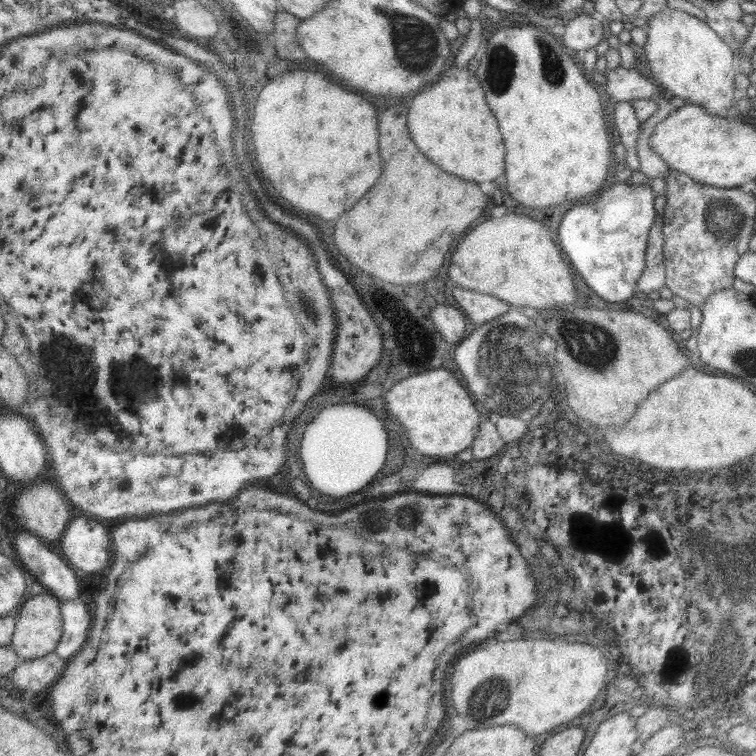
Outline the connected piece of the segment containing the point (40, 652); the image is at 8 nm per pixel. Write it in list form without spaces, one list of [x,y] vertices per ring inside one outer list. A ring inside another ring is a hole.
[[[47,591],[40,595],[29,595],[18,609],[18,621],[8,647],[17,654],[20,661],[46,656],[48,653],[55,652],[62,636],[62,625],[59,599]]]

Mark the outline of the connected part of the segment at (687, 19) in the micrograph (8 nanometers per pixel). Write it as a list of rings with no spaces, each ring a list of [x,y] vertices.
[[[668,5],[647,20],[644,56],[650,66],[650,77],[664,93],[682,99],[684,103],[702,105],[716,117],[725,116],[729,108],[736,106],[739,94],[735,76],[740,73],[738,56],[705,20]]]

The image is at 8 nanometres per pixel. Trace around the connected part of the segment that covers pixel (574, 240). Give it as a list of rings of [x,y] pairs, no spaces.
[[[639,170],[633,171],[626,182],[611,180],[594,200],[572,206],[560,222],[556,236],[558,236],[558,246],[560,246],[562,254],[566,256],[572,270],[584,280],[584,284],[590,286],[590,290],[606,302],[618,304],[618,302],[628,300],[634,293],[638,278],[646,267],[648,235],[657,215],[653,206],[655,197],[650,177]]]

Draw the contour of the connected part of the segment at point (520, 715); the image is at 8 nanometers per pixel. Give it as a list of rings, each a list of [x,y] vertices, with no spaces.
[[[494,638],[484,640],[470,654],[460,658],[450,676],[452,684],[452,706],[458,716],[466,720],[466,726],[488,728],[500,724],[512,724],[524,730],[528,736],[540,736],[554,730],[574,718],[578,718],[596,700],[600,690],[606,686],[608,664],[604,654],[590,644],[574,644],[560,640],[508,640],[498,642]]]

